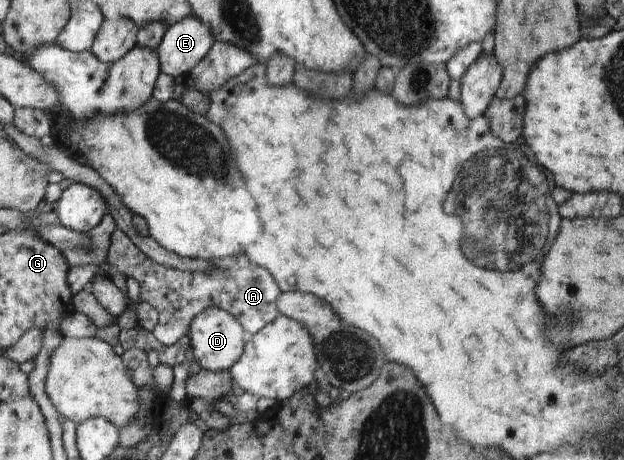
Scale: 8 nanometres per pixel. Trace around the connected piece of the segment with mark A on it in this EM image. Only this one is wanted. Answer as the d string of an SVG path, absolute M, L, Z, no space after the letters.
M117 228L111 234L108 256L105 262L109 263L113 269L117 267L117 271L120 271L121 275L124 275L126 279L133 278L140 287L140 301L148 301L151 307L157 309L159 318L152 334L164 346L173 345L181 339L181 336L188 335L191 320L200 311L206 310L209 306L215 306L230 313L242 325L246 335L245 341L249 340L248 337L251 337L254 333L261 331L262 327L271 323L280 314L276 306L276 299L282 291L277 282L267 269L257 267L255 263L251 263L243 254L212 259L213 270L208 274L205 272L182 272L180 269L173 269L153 261L139 250L137 246L133 245L124 231Z

